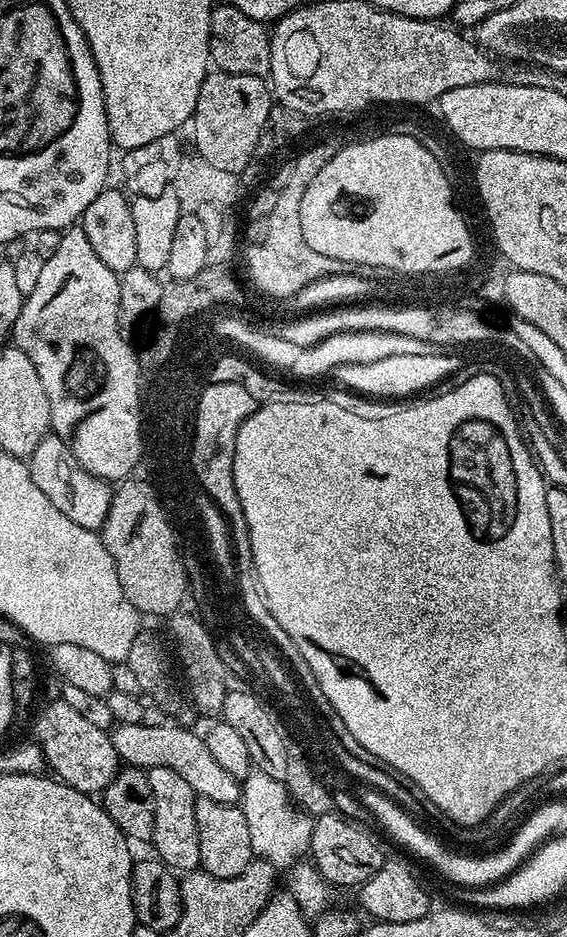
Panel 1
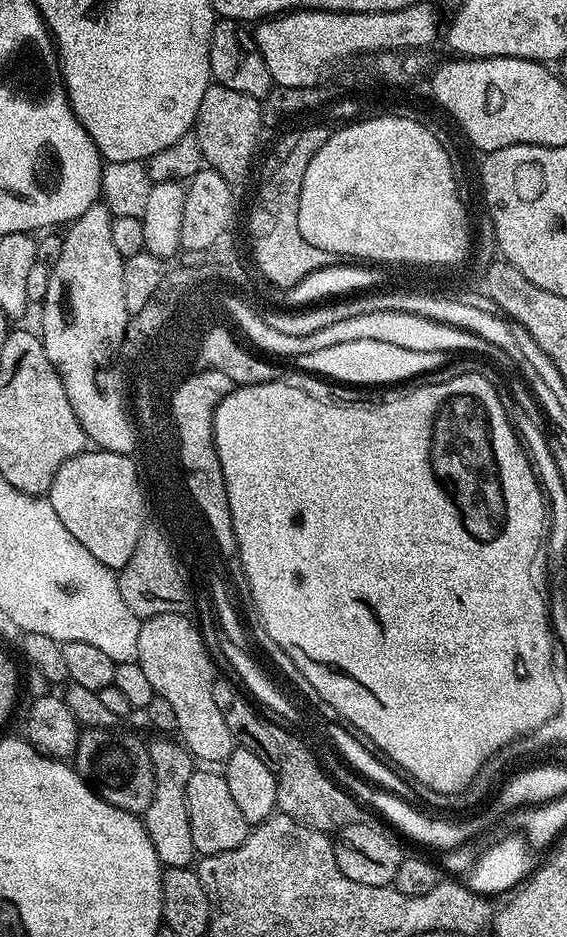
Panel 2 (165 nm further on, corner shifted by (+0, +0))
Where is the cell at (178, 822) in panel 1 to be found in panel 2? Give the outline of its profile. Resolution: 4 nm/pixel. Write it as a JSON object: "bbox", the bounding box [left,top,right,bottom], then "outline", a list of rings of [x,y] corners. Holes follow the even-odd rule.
{"bbox":[142,734,198,868],"outline":[[[164,734],[156,738],[147,741],[150,762],[154,766],[154,796],[150,798],[150,806],[146,806],[142,813],[144,829],[146,834],[150,834],[154,854],[158,854],[164,868],[186,868],[198,856],[194,838],[190,838],[190,814],[186,814],[186,782],[194,771],[194,757],[179,739]]]}

